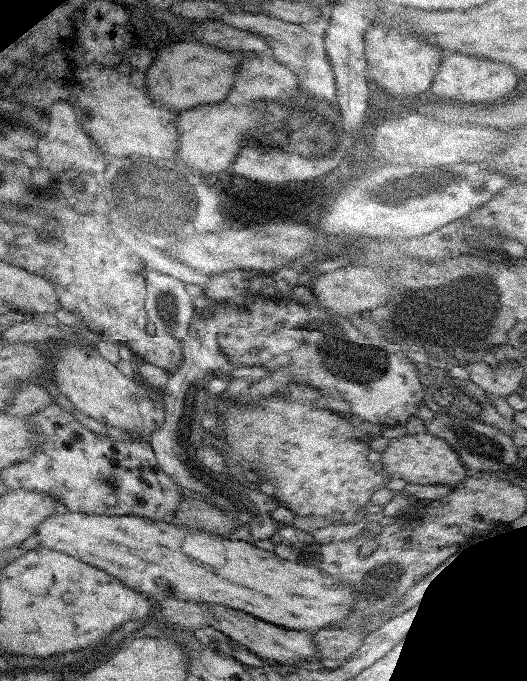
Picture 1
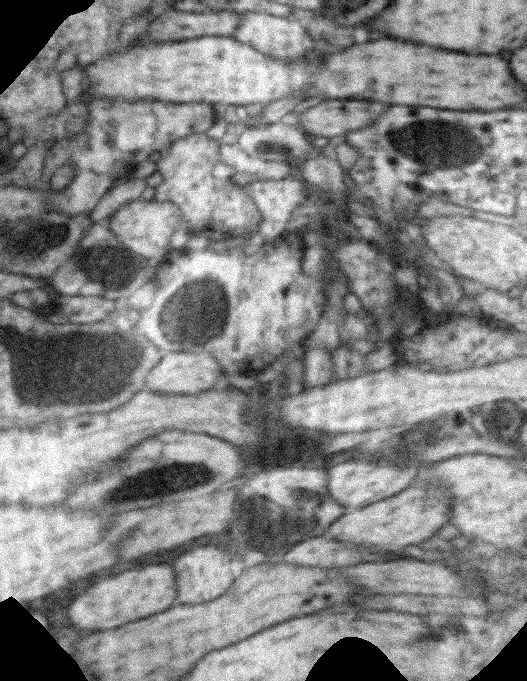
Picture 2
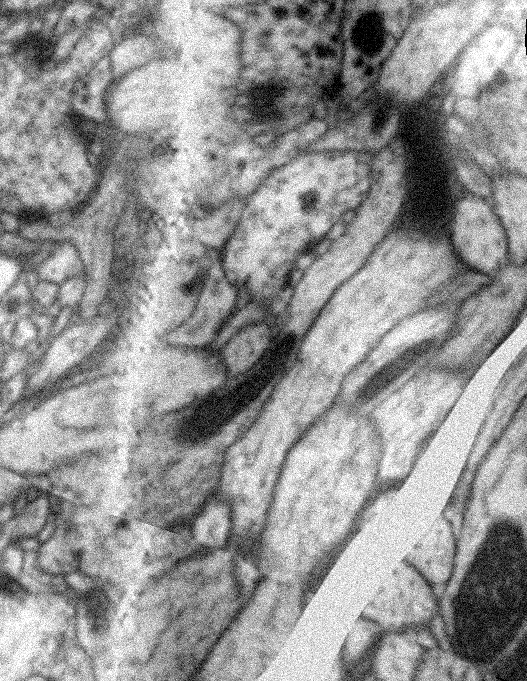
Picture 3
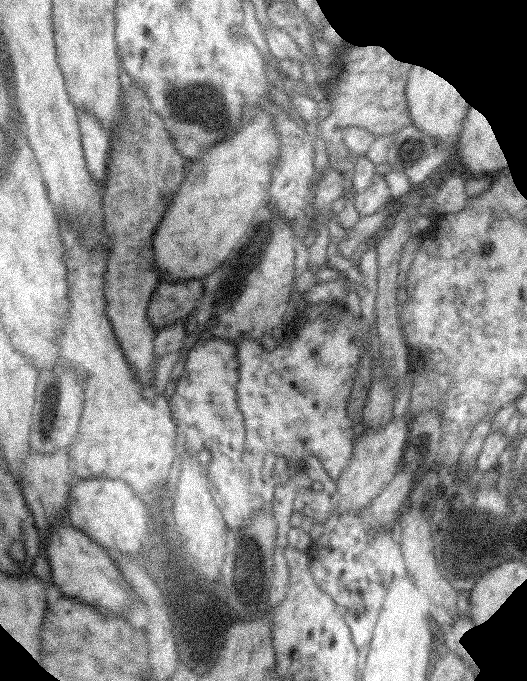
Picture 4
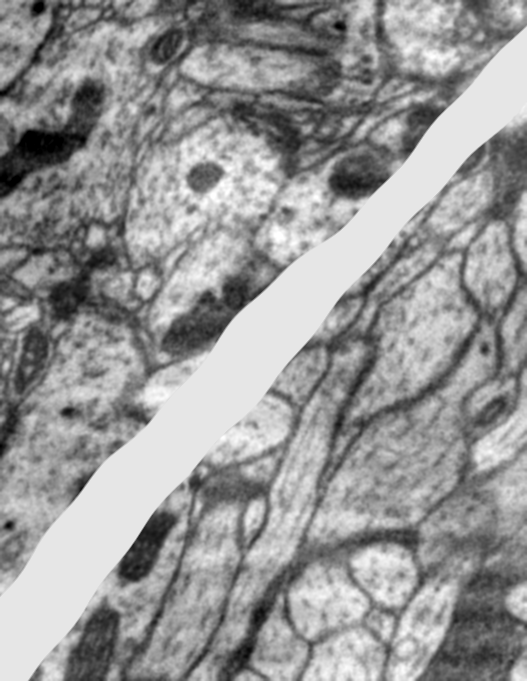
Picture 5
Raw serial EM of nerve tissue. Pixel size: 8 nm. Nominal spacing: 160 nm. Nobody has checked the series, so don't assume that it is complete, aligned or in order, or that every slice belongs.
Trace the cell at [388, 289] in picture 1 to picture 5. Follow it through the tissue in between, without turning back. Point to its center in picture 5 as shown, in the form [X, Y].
[298, 379]

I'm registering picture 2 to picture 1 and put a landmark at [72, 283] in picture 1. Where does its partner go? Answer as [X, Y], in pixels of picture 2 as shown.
[469, 333]

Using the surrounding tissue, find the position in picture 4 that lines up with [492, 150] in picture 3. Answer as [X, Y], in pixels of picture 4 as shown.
[114, 600]

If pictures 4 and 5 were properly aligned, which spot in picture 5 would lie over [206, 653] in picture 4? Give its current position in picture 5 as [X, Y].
[521, 153]

